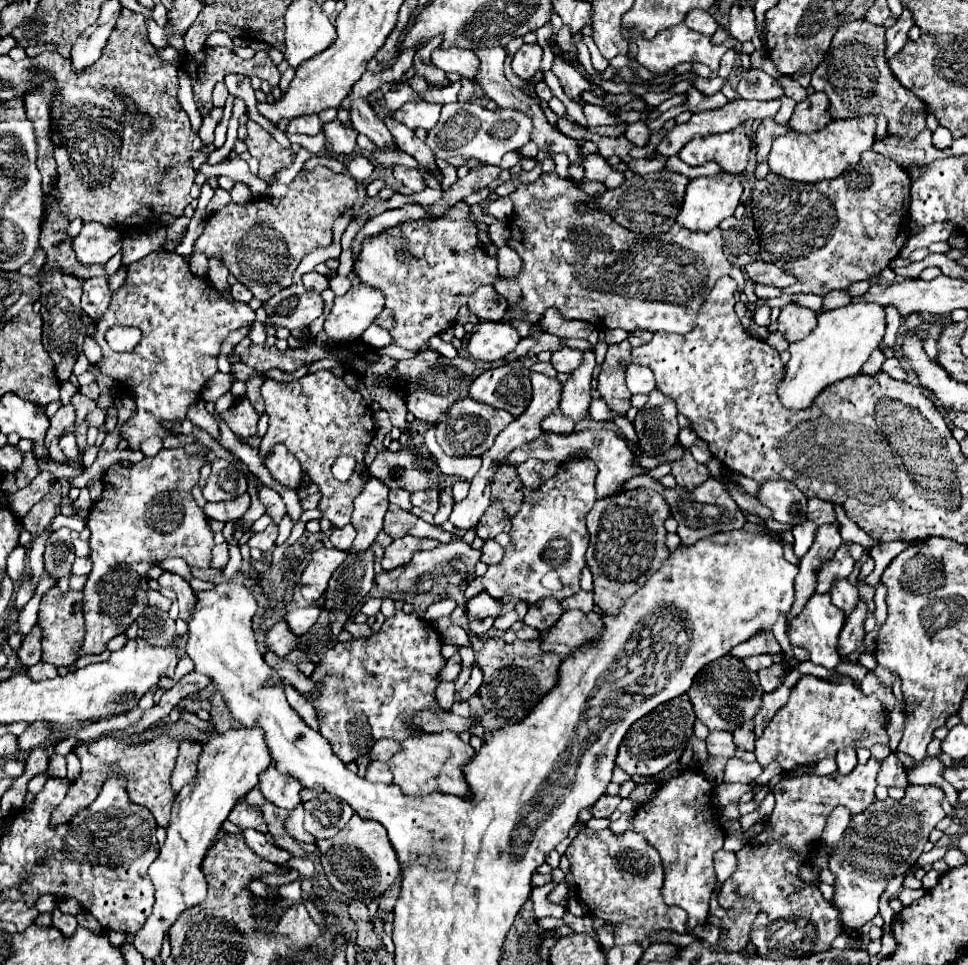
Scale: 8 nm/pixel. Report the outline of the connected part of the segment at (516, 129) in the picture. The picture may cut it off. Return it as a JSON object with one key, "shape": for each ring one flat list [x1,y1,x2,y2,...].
{"shape":[[452,102,442,108,438,124,428,130,426,144,434,152,436,158,464,158,464,160,480,160,486,164,500,166,502,156,506,152,520,150,526,142,530,142,532,120,518,110,496,110,490,112,488,108,476,102]]}

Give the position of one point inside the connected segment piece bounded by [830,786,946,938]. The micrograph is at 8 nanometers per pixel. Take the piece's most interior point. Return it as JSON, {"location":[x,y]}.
{"location":[899,828]}

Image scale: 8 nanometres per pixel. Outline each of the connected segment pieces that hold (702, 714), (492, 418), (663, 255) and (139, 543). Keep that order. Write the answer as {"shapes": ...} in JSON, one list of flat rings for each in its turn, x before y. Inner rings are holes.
{"shapes":[[[728,654,704,666,698,672,692,688,688,690,688,696,690,696,690,702,694,704,698,720,704,722,710,730,736,732,736,728,740,728,744,720,752,720,758,714,762,706,764,690,760,688,758,674,752,670,746,670,740,658,734,658,732,654]],[[470,396,452,404,436,422,436,440,448,456,482,456,488,448,492,448,494,438,514,420,510,412,496,410,488,404,476,402]],[[544,172,536,182,520,184,510,198,514,202,514,214,510,220,512,238,508,240,508,246,524,260,518,282,522,284,520,310,526,314,528,322,538,322,542,312,554,306,566,318,584,320,604,328,688,334,690,328,696,326,700,304,704,304,704,298,712,292,712,284,716,284,718,278,730,276,738,282,740,290,744,288,744,272,730,264,724,256,720,228,704,234,688,232,686,228,674,224,664,236,636,236,636,232,628,232,628,228,616,224,606,212,576,212,576,202,590,200,590,196,576,188,572,180,558,178,556,172]],[[182,448,174,450,160,450,152,458,144,458,142,462,134,464,132,468,122,468,118,462,110,466,110,470,104,474,104,494,100,502,96,502,90,510,86,526,90,528,90,560,92,560,92,572,86,578,86,584,82,588,84,592,84,620,86,620,86,636,84,644,76,652,82,656,88,654,100,654,106,650,106,644,128,630,132,622,136,622,138,616,144,614,144,608,148,606,148,570,156,566,158,562,166,558,184,558,192,568,206,570,212,562,212,548,214,548,214,534,208,526,206,516,202,514,202,508,194,502,190,490,200,480,200,466,206,460,200,460,192,454,186,454],[150,524,170,524,174,528,172,532,162,532]]]}

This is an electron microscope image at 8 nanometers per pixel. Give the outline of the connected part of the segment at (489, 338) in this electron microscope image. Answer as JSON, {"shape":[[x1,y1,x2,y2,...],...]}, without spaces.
{"shape":[[480,322,468,336,466,350,474,362,498,362,508,356,518,342,520,334,508,322]]}

